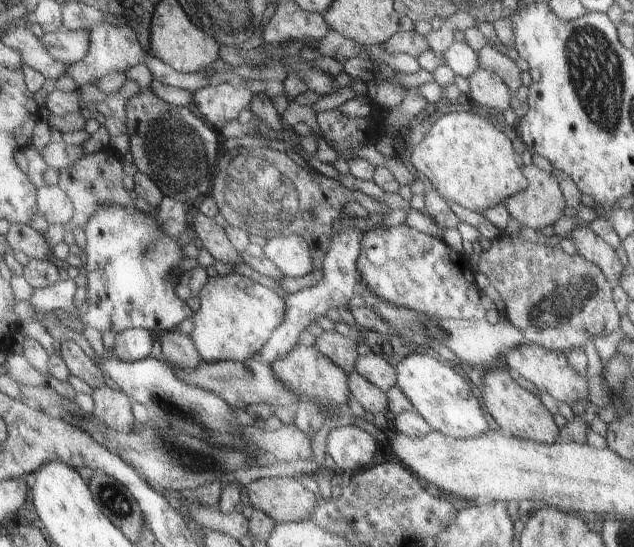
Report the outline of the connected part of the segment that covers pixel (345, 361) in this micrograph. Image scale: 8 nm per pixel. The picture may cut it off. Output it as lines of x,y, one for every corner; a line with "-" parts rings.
335,331
324,332
316,337
312,345
325,358
331,359
342,371
349,374
353,371
357,343
349,336
343,336

